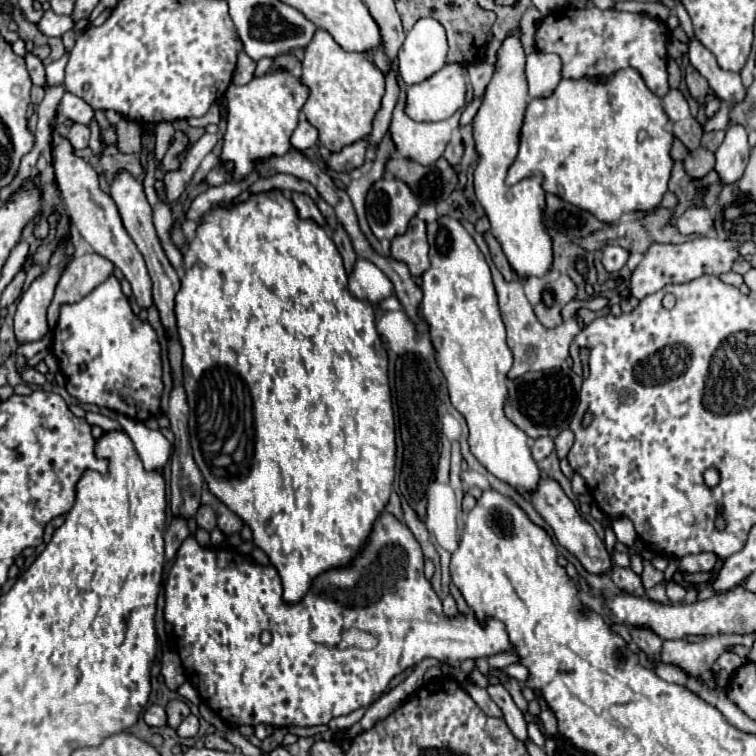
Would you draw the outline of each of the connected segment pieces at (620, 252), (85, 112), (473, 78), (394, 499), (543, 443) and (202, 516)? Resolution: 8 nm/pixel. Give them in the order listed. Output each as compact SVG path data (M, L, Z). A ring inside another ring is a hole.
M607 245L604 251L601 251L601 262L609 273L619 271L626 265L628 257L630 257L630 253L618 245Z
M64 93L62 97L62 103L60 103L60 109L64 113L64 117L76 121L76 123L82 123L82 125L90 125L92 119L94 119L94 109L80 97L72 95L72 93Z
M490 57L490 59L486 59L484 63L468 65L468 77L470 77L470 83L472 83L472 87L474 87L474 97L482 95L484 89L486 89L486 85L490 83L490 79L492 79L492 75L494 75L494 71L496 71L494 63L496 63L496 59Z
M396 492L391 493L390 503L388 503L386 511L388 511L390 515L394 515L398 521L404 521L404 515L402 515L402 505L400 505L400 497Z
M540 437L534 441L532 445L532 457L536 461L542 461L544 457L548 457L554 451L554 439L552 437Z
M208 505L200 507L200 511L196 513L196 523L200 529L206 529L206 531L216 529L216 515L214 515L212 507L208 507Z

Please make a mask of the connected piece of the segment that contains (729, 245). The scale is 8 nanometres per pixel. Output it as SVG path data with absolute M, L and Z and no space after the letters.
M716 235L696 237L692 241L678 243L678 245L652 243L648 247L648 251L644 253L644 259L636 265L636 269L630 275L630 281L628 281L630 293L636 299L644 299L646 295L656 293L664 285L670 285L670 283L688 283L706 273L712 273L712 275L728 273L728 271L732 271L732 265L736 263L736 257L740 255L740 245L742 243L738 243L738 241L718 239Z

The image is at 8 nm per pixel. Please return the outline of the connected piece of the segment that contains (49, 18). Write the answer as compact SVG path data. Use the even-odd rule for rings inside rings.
M52 9L44 11L40 23L38 23L38 29L48 35L48 37L54 37L54 35L64 35L70 27L74 25L72 17L66 17L66 15L56 15Z

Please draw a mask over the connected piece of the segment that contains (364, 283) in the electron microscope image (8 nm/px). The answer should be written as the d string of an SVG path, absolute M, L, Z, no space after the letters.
M358 259L354 265L354 271L348 277L348 291L356 299L366 299L370 303L378 303L394 293L392 281L384 275L382 269L378 269L368 259Z

